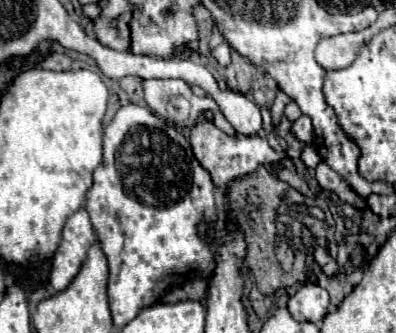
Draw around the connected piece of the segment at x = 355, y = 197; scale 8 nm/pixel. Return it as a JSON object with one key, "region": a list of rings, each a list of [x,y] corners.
{"region":[[[320,163],[316,167],[316,179],[320,183],[322,189],[328,189],[332,193],[336,193],[340,197],[340,201],[352,205],[352,207],[358,207],[358,209],[364,209],[366,207],[366,199],[360,197],[338,173],[334,173],[332,169],[328,169],[328,165]]]}

